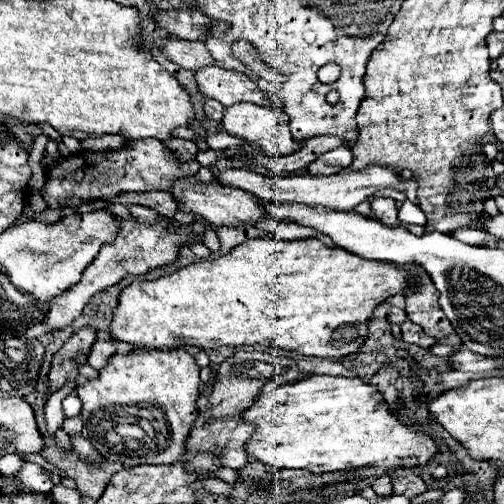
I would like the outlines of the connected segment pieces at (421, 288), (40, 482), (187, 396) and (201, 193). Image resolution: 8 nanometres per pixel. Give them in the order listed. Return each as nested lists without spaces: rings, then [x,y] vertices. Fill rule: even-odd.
[[[413,266],[417,272],[417,290],[413,294],[409,294],[405,312],[409,316],[411,322],[419,324],[429,336],[445,338],[447,334],[453,332],[451,322],[445,318],[443,310],[439,308],[439,292],[435,288],[435,284],[431,280],[427,280],[427,272],[421,266]]]
[[[23,462],[19,472],[13,476],[1,476],[1,492],[3,494],[15,494],[15,492],[35,492],[35,494],[47,494],[54,484],[47,472],[38,464]]]
[[[183,348],[177,350],[151,350],[151,352],[129,352],[127,356],[111,356],[109,364],[99,370],[97,380],[87,380],[77,390],[83,412],[81,418],[87,422],[89,414],[99,408],[115,406],[155,406],[159,408],[169,422],[171,438],[168,447],[160,452],[147,452],[149,458],[145,464],[173,464],[185,454],[183,440],[191,434],[191,428],[197,420],[197,398],[201,394],[199,366],[195,358]],[[161,456],[161,458],[159,458]]]
[[[183,178],[183,180],[175,182],[171,192],[177,200],[183,200],[183,204],[187,208],[201,214],[213,226],[247,226],[247,224],[255,224],[267,216],[267,212],[263,212],[263,204],[255,196],[251,196],[249,192],[243,192],[239,188],[221,186],[221,184],[213,184],[213,182],[199,184],[199,182],[195,182],[195,178]]]

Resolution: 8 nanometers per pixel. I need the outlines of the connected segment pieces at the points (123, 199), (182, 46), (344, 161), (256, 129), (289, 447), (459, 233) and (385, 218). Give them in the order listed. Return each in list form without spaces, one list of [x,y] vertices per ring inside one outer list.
[[[137,192],[137,194],[121,194],[119,198],[113,198],[111,202],[119,202],[119,204],[141,204],[141,206],[149,206],[155,212],[159,212],[159,216],[163,218],[173,218],[177,208],[177,202],[173,200],[173,196],[169,192]]]
[[[167,38],[163,42],[163,52],[167,58],[187,70],[199,70],[203,66],[213,66],[215,58],[207,52],[203,42],[187,42],[179,38]]]
[[[347,146],[335,148],[331,152],[325,152],[323,156],[319,156],[315,162],[309,164],[307,172],[309,174],[337,174],[341,170],[345,170],[349,164],[353,162],[353,154]]]
[[[241,102],[241,104],[227,108],[225,116],[223,116],[223,128],[237,138],[243,138],[247,142],[257,144],[261,148],[261,152],[265,152],[269,156],[289,156],[305,146],[305,140],[297,142],[291,136],[289,118],[285,112],[279,112],[279,110],[267,108],[267,106],[255,106],[251,102]]]
[[[307,376],[293,384],[271,380],[255,404],[243,412],[243,418],[257,424],[251,440],[247,442],[247,452],[273,468],[305,468],[315,474],[353,470],[361,466],[415,468],[425,466],[439,452],[435,440],[427,432],[401,422],[399,414],[385,404],[379,388],[363,382],[361,378]]]
[[[465,228],[465,230],[455,230],[453,236],[465,244],[471,246],[483,246],[483,240],[487,240],[487,232],[483,228]]]
[[[373,198],[371,200],[371,210],[377,220],[381,220],[387,226],[395,226],[399,222],[397,218],[397,206],[393,198]]]

